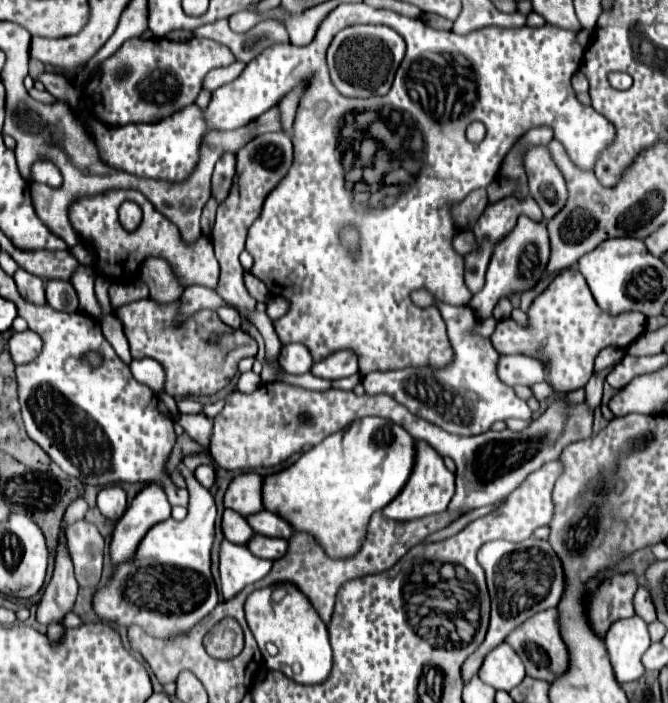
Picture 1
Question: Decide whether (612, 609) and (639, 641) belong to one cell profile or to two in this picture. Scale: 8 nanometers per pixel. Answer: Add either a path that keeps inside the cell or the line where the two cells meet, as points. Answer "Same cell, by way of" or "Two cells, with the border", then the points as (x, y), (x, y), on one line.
Two cells, with the border (603, 639), (605, 639), (606, 632), (608, 632), (610, 626), (614, 622), (617, 622), (621, 619), (630, 619), (632, 616), (635, 615)

